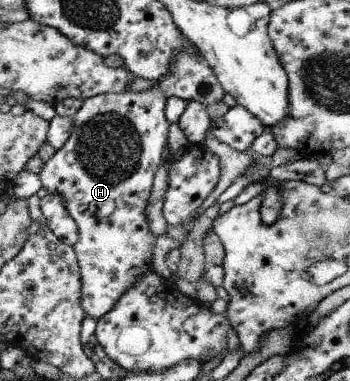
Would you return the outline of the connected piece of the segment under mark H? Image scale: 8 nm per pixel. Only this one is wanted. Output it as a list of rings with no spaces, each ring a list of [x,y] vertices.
[[[178,49],[172,63],[168,63],[166,77],[154,83],[156,85],[148,91],[105,93],[83,100],[80,108],[73,114],[72,133],[37,173],[41,186],[48,194],[60,197],[64,209],[78,227],[78,241],[74,243],[73,250],[79,267],[80,309],[94,321],[110,311],[118,297],[130,285],[134,285],[134,281],[144,271],[151,269],[150,259],[156,236],[148,229],[144,207],[160,163],[162,147],[167,143],[170,120],[164,118],[164,102],[172,95],[184,100],[195,100],[205,106],[220,101],[224,94],[214,73],[199,54],[190,55],[182,49]]]

